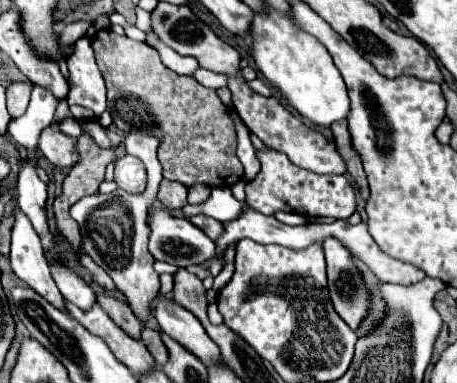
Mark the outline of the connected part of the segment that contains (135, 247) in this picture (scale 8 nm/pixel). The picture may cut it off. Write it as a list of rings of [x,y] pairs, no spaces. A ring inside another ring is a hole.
[[[131,132],[125,138],[125,146],[127,146],[127,154],[137,156],[147,168],[149,180],[147,180],[145,192],[127,194],[127,192],[121,192],[121,188],[117,188],[111,194],[85,196],[79,202],[75,202],[69,212],[81,228],[83,252],[89,254],[113,278],[117,288],[127,296],[131,310],[145,326],[151,316],[151,302],[155,300],[155,296],[159,292],[159,274],[153,270],[155,258],[147,250],[147,240],[151,234],[147,220],[149,220],[149,214],[157,200],[157,192],[159,192],[163,174],[161,174],[161,164],[157,160],[157,146],[159,146],[157,138]]]

